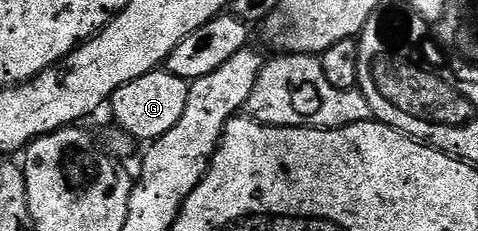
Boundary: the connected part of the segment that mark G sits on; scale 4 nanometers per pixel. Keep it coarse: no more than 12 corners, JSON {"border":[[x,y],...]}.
{"border":[[157,70],[112,95],[115,127],[151,142],[174,130],[189,81]]}

